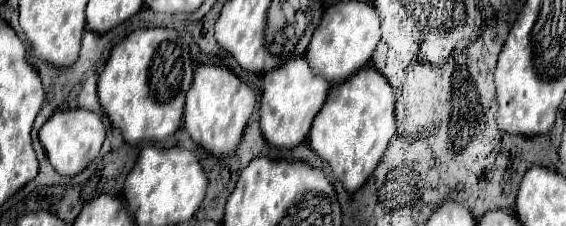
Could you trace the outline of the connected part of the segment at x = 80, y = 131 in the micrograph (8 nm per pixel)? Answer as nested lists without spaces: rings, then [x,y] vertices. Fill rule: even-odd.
[[[69,109],[57,111],[51,119],[39,129],[39,141],[45,147],[45,153],[59,175],[77,175],[81,173],[101,151],[105,141],[105,127],[97,113],[87,109]]]

